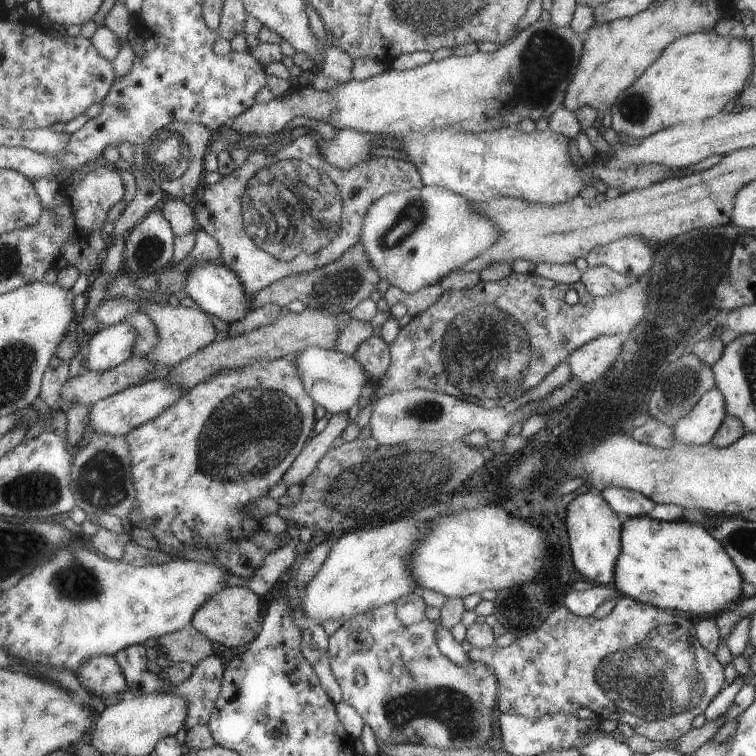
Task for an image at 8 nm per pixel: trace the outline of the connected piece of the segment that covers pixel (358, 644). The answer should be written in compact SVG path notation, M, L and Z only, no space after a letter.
M419 591L409 592L403 597L396 598L393 602L378 606L377 609L368 610L366 613L348 618L331 636L328 637L329 667L335 677L335 681L341 688L341 701L351 706L362 719L362 722L371 728L376 737L378 750L383 745L389 743L422 745L437 749L473 749L473 746L483 744L491 736L491 708L493 708L493 698L495 698L495 674L489 666L485 667L480 663L470 662L467 667L457 667L438 650L437 638L435 637L435 621L425 618L425 602Z

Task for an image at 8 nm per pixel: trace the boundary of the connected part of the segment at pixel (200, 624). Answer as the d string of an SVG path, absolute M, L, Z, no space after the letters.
M230 586L217 592L215 596L207 598L201 608L195 612L189 623L200 634L203 634L213 643L219 643L227 648L239 648L245 642L254 640L255 632L261 630L261 620L259 620L259 598L246 587Z

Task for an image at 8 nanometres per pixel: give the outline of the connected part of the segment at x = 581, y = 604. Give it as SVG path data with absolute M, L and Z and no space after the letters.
M607 584L607 586L593 585L592 588L582 591L569 591L564 596L563 604L579 618L591 617L599 604L607 600L615 602L618 599L617 592L613 588L614 586Z

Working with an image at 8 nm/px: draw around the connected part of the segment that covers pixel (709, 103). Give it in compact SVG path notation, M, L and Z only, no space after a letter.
M715 32L692 33L680 38L662 51L658 61L633 84L618 95L614 105L609 109L611 113L611 129L615 133L629 138L643 139L651 134L683 122L703 121L723 112L725 105L731 98L739 94L745 86L750 74L753 73L753 52L748 38L739 39L731 36L721 37Z

